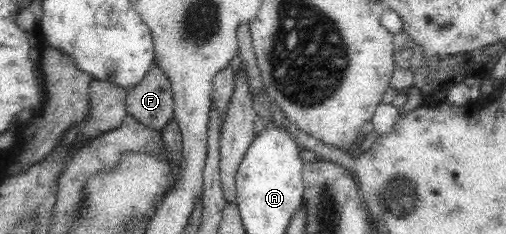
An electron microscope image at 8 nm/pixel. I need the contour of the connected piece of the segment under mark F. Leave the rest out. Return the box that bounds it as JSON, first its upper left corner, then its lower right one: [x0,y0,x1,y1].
[127,60,174,130]

